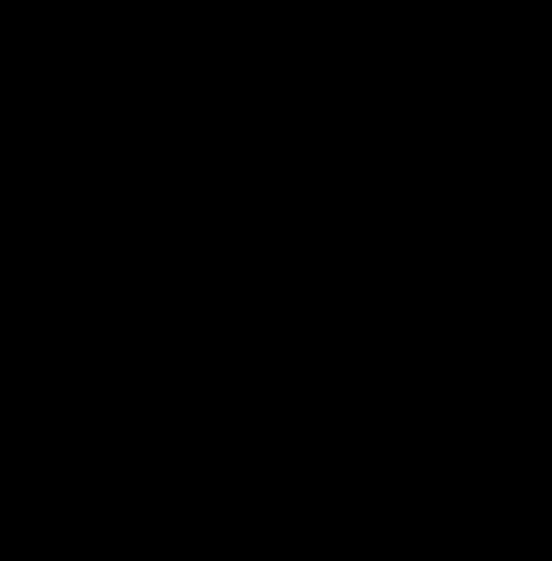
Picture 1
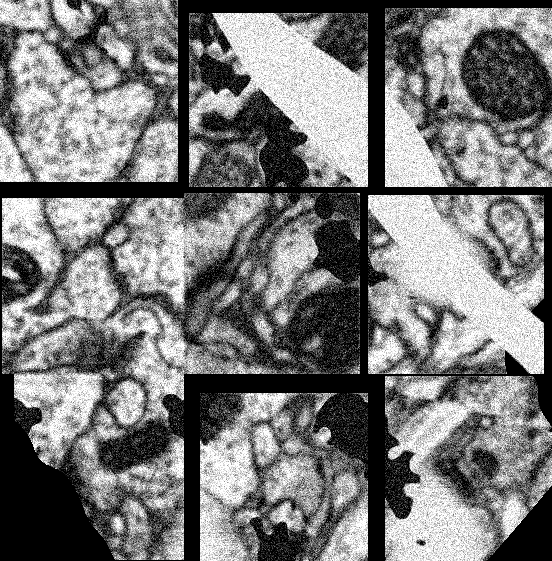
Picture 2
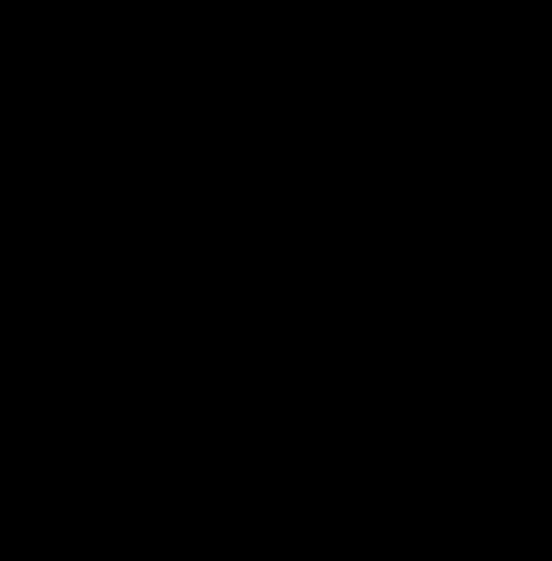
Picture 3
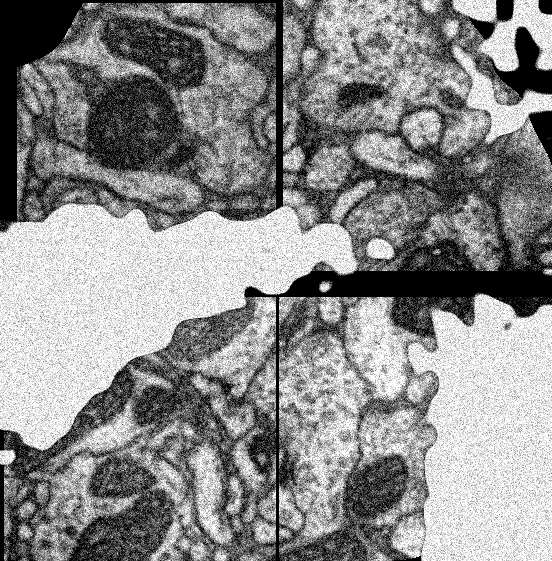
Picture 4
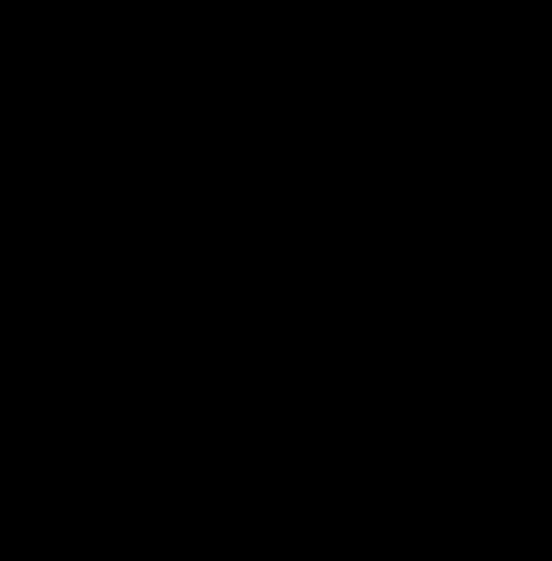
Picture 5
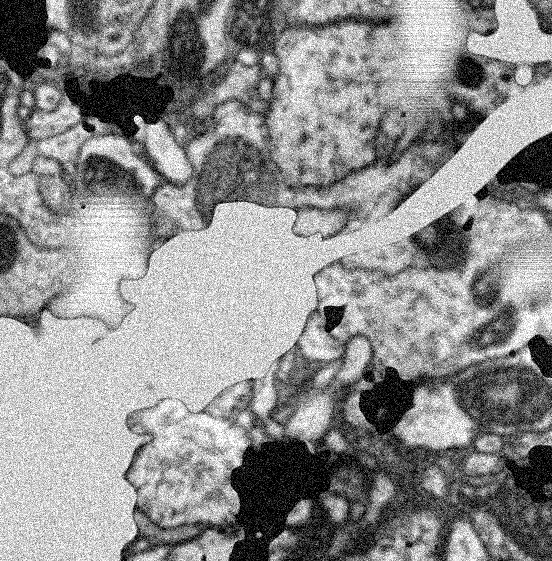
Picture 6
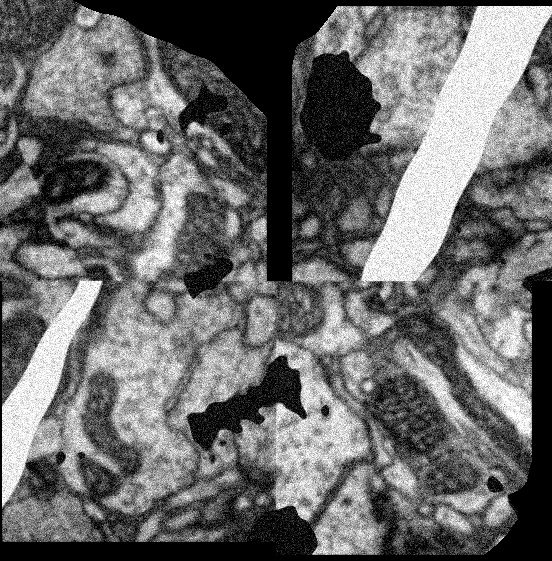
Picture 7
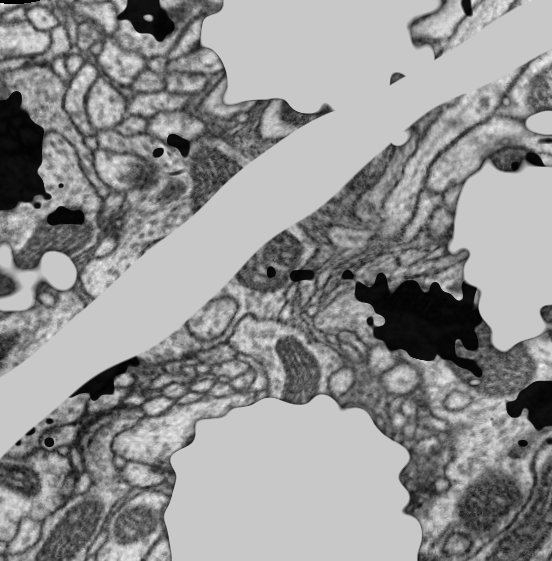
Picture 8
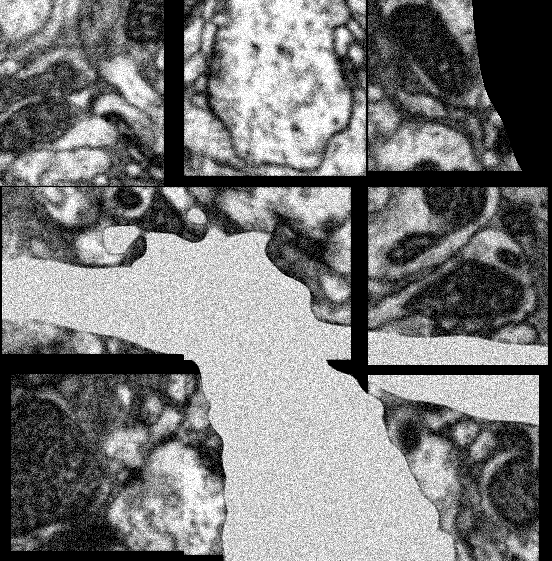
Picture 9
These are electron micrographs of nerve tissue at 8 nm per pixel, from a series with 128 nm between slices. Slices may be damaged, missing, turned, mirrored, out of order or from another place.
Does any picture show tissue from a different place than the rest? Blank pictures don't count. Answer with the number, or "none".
8

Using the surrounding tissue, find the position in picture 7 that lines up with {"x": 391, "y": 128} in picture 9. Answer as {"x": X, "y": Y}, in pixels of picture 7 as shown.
{"x": 182, "y": 470}

